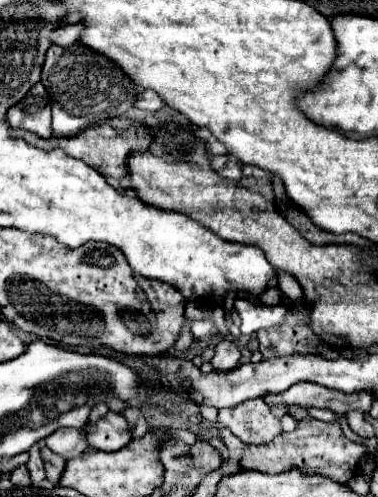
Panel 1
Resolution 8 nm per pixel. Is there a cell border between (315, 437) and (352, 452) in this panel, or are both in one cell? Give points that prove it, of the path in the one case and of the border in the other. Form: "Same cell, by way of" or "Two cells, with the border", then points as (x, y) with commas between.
Same cell, by way of (332, 453)

